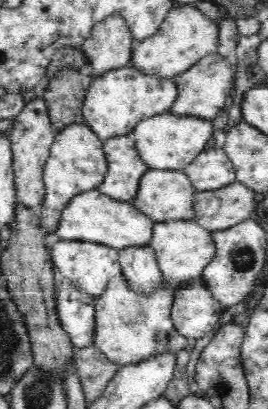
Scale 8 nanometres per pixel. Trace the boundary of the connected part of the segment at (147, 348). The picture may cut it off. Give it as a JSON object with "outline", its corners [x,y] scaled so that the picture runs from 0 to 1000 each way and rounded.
{"outline":[[[448,667],[354,729],[354,814],[347,841],[422,885],[451,895],[616,863],[664,863],[701,848],[701,826],[646,797],[638,756],[653,711],[604,692],[578,709],[500,709]]]}

